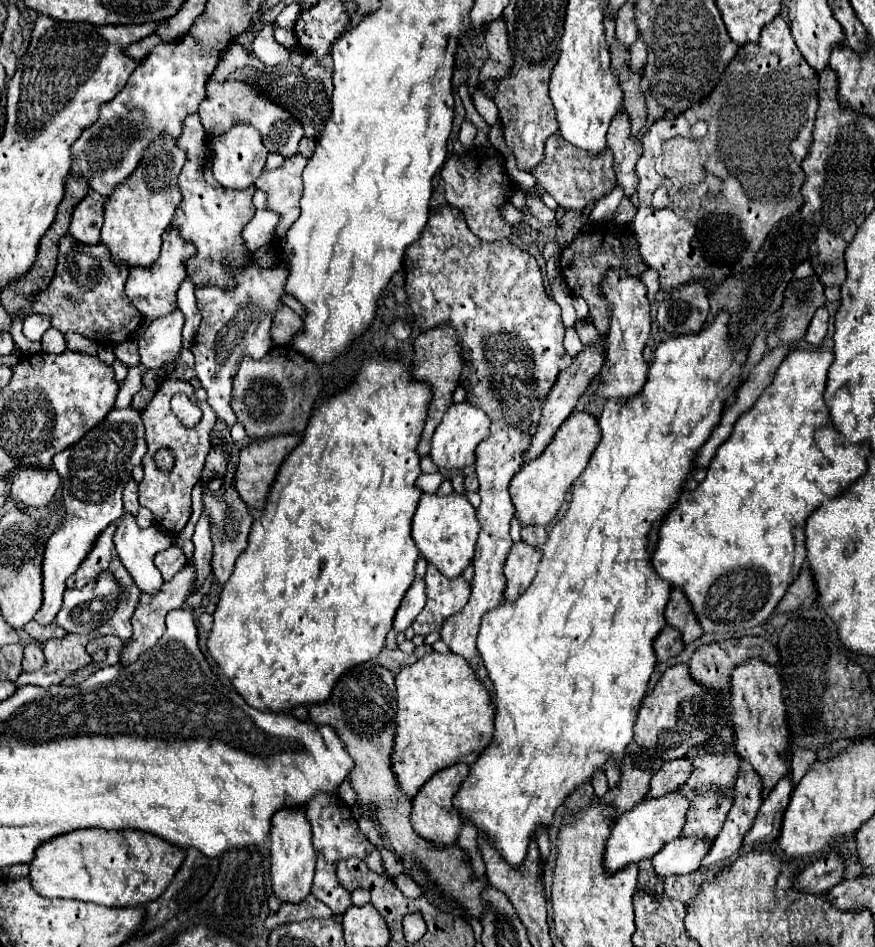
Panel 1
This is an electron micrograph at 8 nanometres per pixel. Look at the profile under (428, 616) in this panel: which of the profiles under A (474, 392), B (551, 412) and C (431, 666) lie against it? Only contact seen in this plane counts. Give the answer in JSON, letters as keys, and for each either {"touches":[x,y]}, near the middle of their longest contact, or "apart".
{"A":{"touches":[459,610]},"B":"apart","C":"apart"}

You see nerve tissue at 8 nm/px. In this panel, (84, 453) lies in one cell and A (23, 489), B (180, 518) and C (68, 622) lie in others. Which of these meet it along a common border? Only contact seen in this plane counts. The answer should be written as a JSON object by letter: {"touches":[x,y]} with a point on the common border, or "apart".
{"A":{"touches":[58,474]},"B":{"touches":[145,436]},"C":{"touches":[61,604]}}

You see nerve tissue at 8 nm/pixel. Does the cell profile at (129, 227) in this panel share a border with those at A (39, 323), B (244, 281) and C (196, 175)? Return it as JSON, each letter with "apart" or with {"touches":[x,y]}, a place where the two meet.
{"A":"apart","B":"apart","C":{"touches":[178,179]}}

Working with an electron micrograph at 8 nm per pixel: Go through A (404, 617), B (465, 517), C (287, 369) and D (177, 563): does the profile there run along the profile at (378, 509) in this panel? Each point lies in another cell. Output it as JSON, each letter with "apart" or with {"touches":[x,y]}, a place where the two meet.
{"A":{"touches":[401,602]},"B":{"touches":[411,528]},"C":{"touches":[310,415]},"D":"apart"}

